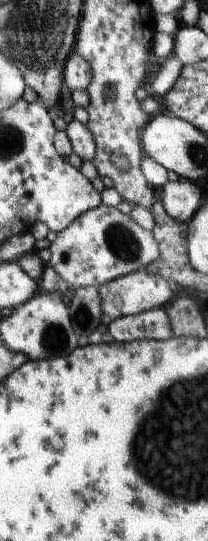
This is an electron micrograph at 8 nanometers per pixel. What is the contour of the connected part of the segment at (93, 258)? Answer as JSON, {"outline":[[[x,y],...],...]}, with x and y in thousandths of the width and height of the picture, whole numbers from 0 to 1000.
{"outline":[[[500,375],[399,394],[308,429],[274,433],[236,462],[245,481],[226,490],[356,534],[476,532],[524,519],[702,497],[764,475],[760,449],[731,427],[668,420],[630,401]]]}

